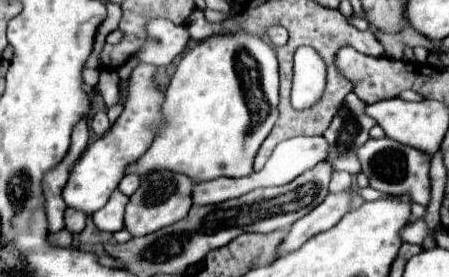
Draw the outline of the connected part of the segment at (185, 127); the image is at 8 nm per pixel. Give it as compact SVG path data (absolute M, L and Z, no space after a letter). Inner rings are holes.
M237 32L235 36L211 36L211 40L199 42L191 52L187 52L165 92L165 102L161 106L163 124L155 134L149 150L127 166L127 174L151 174L157 170L181 172L195 182L207 182L215 178L243 178L253 172L253 160L269 136L271 128L279 118L279 74L277 58L273 48L259 36L247 36Z

